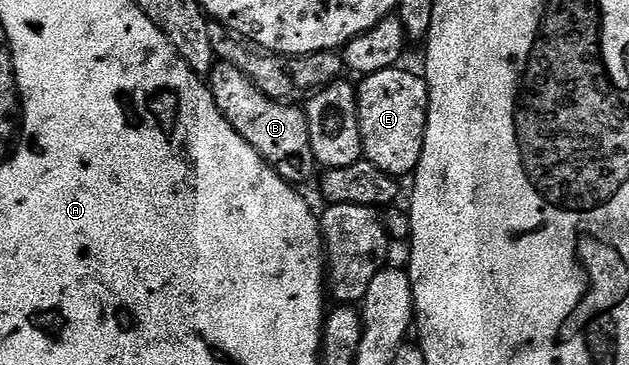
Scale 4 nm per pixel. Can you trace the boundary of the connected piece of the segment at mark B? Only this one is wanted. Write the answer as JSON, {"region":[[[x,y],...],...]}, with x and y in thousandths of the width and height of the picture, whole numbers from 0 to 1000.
{"region":[[[355,170],[339,173],[334,200],[334,238],[337,266],[350,310],[410,411],[410,422],[424,449],[432,452],[455,501],[479,510],[496,479],[506,471],[506,452],[499,433],[499,411],[493,411],[493,356],[483,321],[482,293],[464,279],[431,274],[385,192],[369,175]]]}

